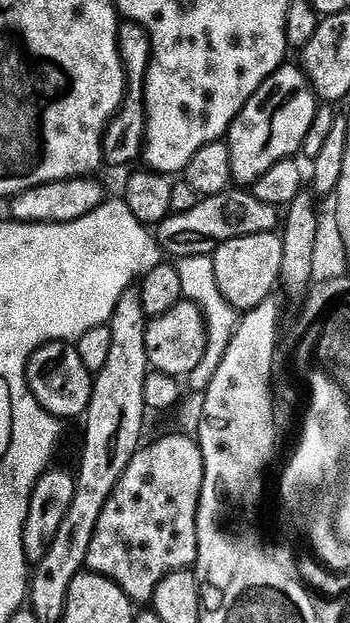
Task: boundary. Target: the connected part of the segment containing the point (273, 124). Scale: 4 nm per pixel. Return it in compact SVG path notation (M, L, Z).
M283 63L262 83L260 90L248 98L244 110L240 110L224 137L235 185L253 186L260 174L268 174L276 162L297 157L302 151L304 134L308 134L312 118L316 118L320 101L314 95L314 87L305 72L297 63L290 63Z

